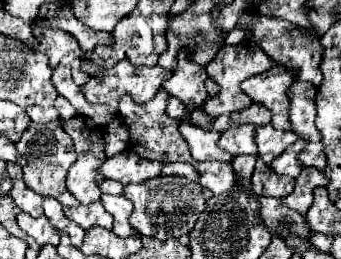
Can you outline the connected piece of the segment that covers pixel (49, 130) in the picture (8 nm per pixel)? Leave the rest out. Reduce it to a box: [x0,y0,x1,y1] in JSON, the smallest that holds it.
[16,122,80,206]

